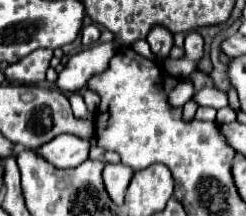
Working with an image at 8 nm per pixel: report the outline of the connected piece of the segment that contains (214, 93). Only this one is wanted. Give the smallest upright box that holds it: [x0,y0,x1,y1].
[196,87,228,109]

